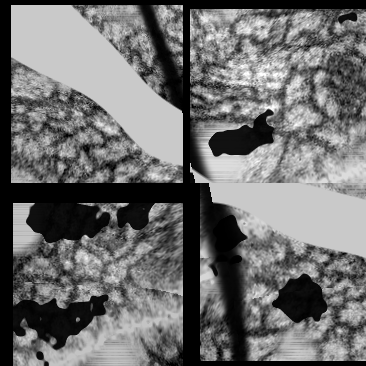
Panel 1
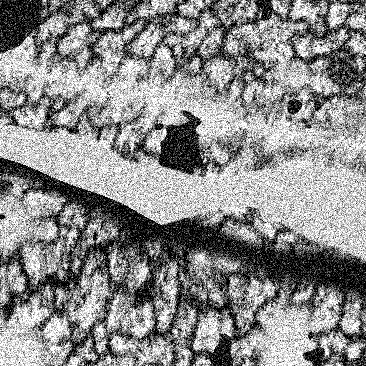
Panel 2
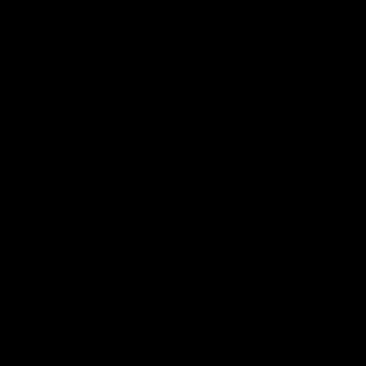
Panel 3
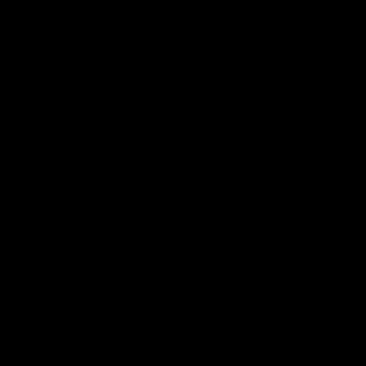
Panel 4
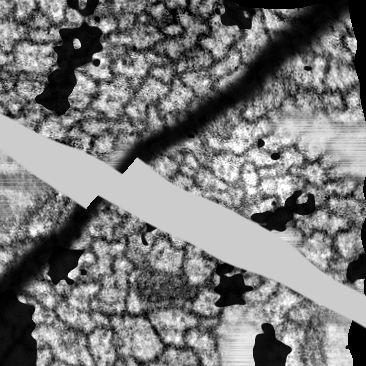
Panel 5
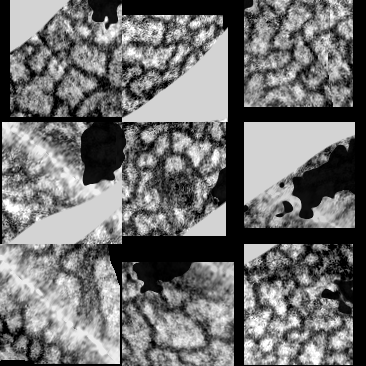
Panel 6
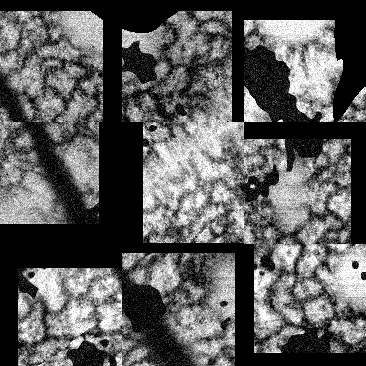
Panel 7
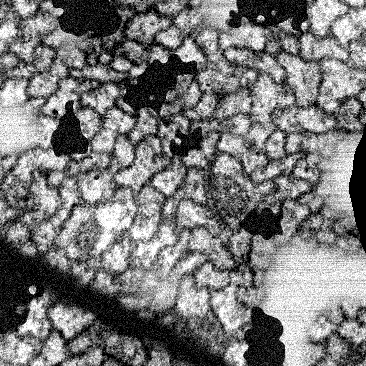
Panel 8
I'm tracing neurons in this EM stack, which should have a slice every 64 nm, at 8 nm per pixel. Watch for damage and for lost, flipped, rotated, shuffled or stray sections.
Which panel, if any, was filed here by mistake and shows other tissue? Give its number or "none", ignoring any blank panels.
none

